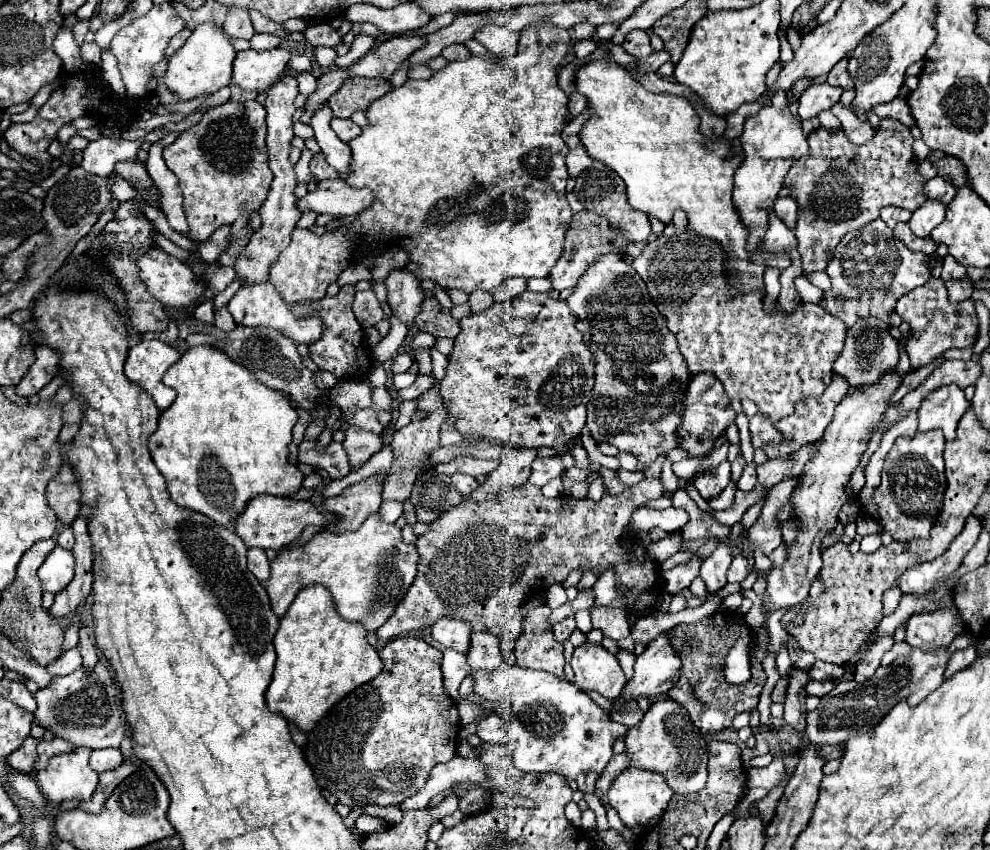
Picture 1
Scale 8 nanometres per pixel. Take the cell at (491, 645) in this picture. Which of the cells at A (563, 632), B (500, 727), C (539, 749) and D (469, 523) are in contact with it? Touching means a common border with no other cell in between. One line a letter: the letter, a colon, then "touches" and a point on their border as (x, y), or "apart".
A: apart
B: apart
C: touches (486, 669)
D: touches (485, 631)

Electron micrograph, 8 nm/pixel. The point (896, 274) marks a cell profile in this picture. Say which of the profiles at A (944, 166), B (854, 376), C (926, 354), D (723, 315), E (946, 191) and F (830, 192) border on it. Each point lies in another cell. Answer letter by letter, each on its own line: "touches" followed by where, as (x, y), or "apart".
A: apart
B: touches (869, 317)
C: touches (910, 291)
D: touches (834, 315)
E: apart
F: touches (836, 245)

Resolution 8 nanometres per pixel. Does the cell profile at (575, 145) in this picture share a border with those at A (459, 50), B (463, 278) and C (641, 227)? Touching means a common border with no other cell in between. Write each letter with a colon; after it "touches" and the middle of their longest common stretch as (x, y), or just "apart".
A: apart
B: touches (565, 158)
C: touches (585, 168)

